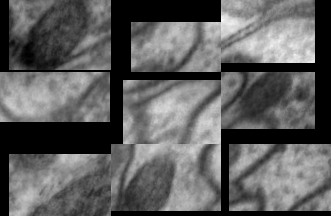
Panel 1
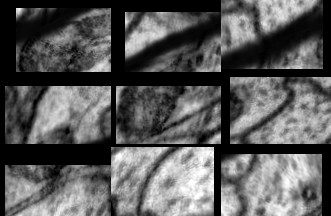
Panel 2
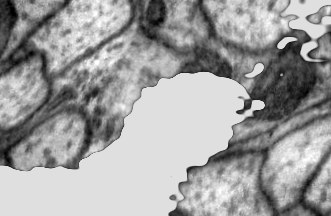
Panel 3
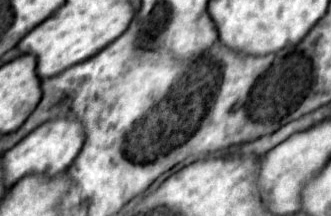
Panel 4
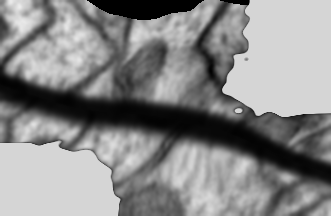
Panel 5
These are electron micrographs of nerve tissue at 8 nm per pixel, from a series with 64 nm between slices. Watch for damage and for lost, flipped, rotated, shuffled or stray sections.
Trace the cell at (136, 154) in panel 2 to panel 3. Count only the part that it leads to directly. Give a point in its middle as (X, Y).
(291, 163)

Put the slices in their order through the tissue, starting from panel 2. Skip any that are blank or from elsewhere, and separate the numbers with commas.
2, 1, 5, 4, 3

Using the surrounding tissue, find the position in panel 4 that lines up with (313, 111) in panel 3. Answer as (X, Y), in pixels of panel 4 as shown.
(314, 113)

